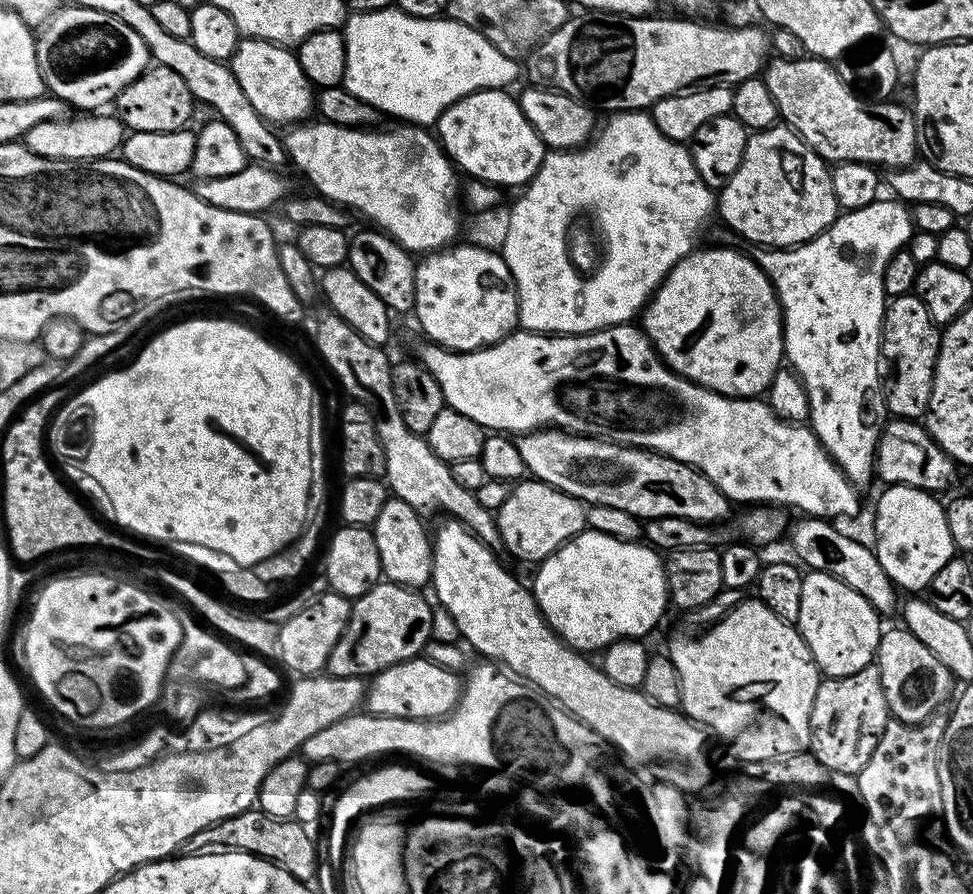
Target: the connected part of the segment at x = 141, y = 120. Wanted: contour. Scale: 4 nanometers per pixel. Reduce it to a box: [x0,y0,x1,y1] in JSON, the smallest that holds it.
[115,64,194,132]

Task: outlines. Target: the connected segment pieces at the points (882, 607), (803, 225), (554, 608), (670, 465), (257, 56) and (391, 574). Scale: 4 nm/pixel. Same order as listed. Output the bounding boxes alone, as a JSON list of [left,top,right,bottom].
[[790,518,898,614],[718,126,838,250],[530,530,670,654],[516,428,730,526],[230,38,308,126],[374,498,432,589]]

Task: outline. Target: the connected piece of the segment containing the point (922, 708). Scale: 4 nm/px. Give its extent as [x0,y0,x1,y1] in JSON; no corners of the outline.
[874,627,952,724]

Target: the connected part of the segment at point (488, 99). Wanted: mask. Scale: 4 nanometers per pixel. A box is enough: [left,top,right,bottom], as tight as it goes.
[434,90,546,189]

